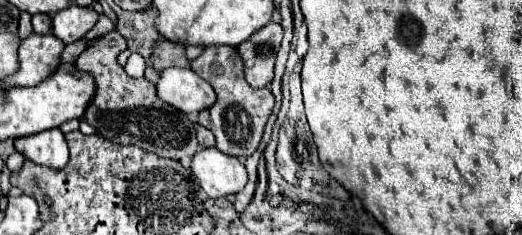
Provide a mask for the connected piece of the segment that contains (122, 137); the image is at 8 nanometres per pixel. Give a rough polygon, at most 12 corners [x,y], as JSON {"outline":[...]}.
{"outline":[[117,31],[95,39],[75,67],[95,97],[83,119],[113,143],[159,157],[201,149],[185,113],[151,81],[117,63]]}

